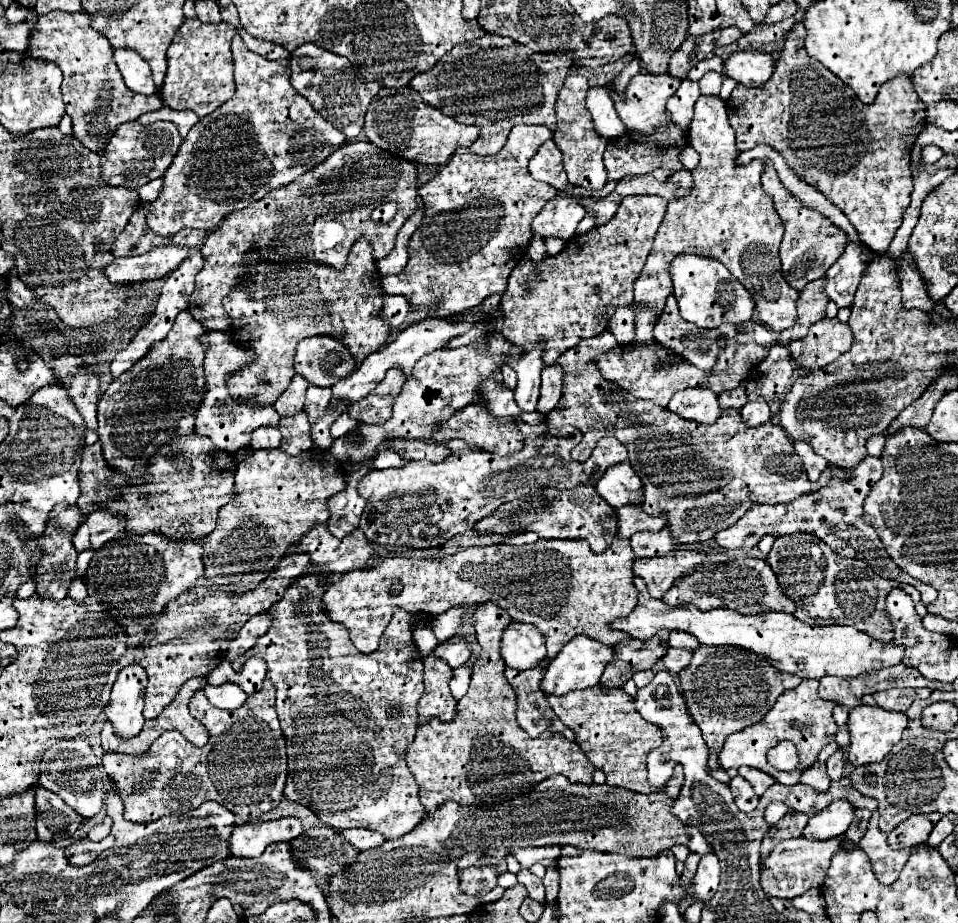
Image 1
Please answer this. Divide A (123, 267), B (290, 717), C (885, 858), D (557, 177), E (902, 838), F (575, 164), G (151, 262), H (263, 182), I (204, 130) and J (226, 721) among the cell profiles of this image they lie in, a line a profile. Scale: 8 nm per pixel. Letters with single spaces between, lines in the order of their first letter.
A G
B
C
D
E
F
H I
J

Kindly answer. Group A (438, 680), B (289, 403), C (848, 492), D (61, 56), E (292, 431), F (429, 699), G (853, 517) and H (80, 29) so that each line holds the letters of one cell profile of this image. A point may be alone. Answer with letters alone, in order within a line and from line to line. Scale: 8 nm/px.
A F
B
C G
D H
E

